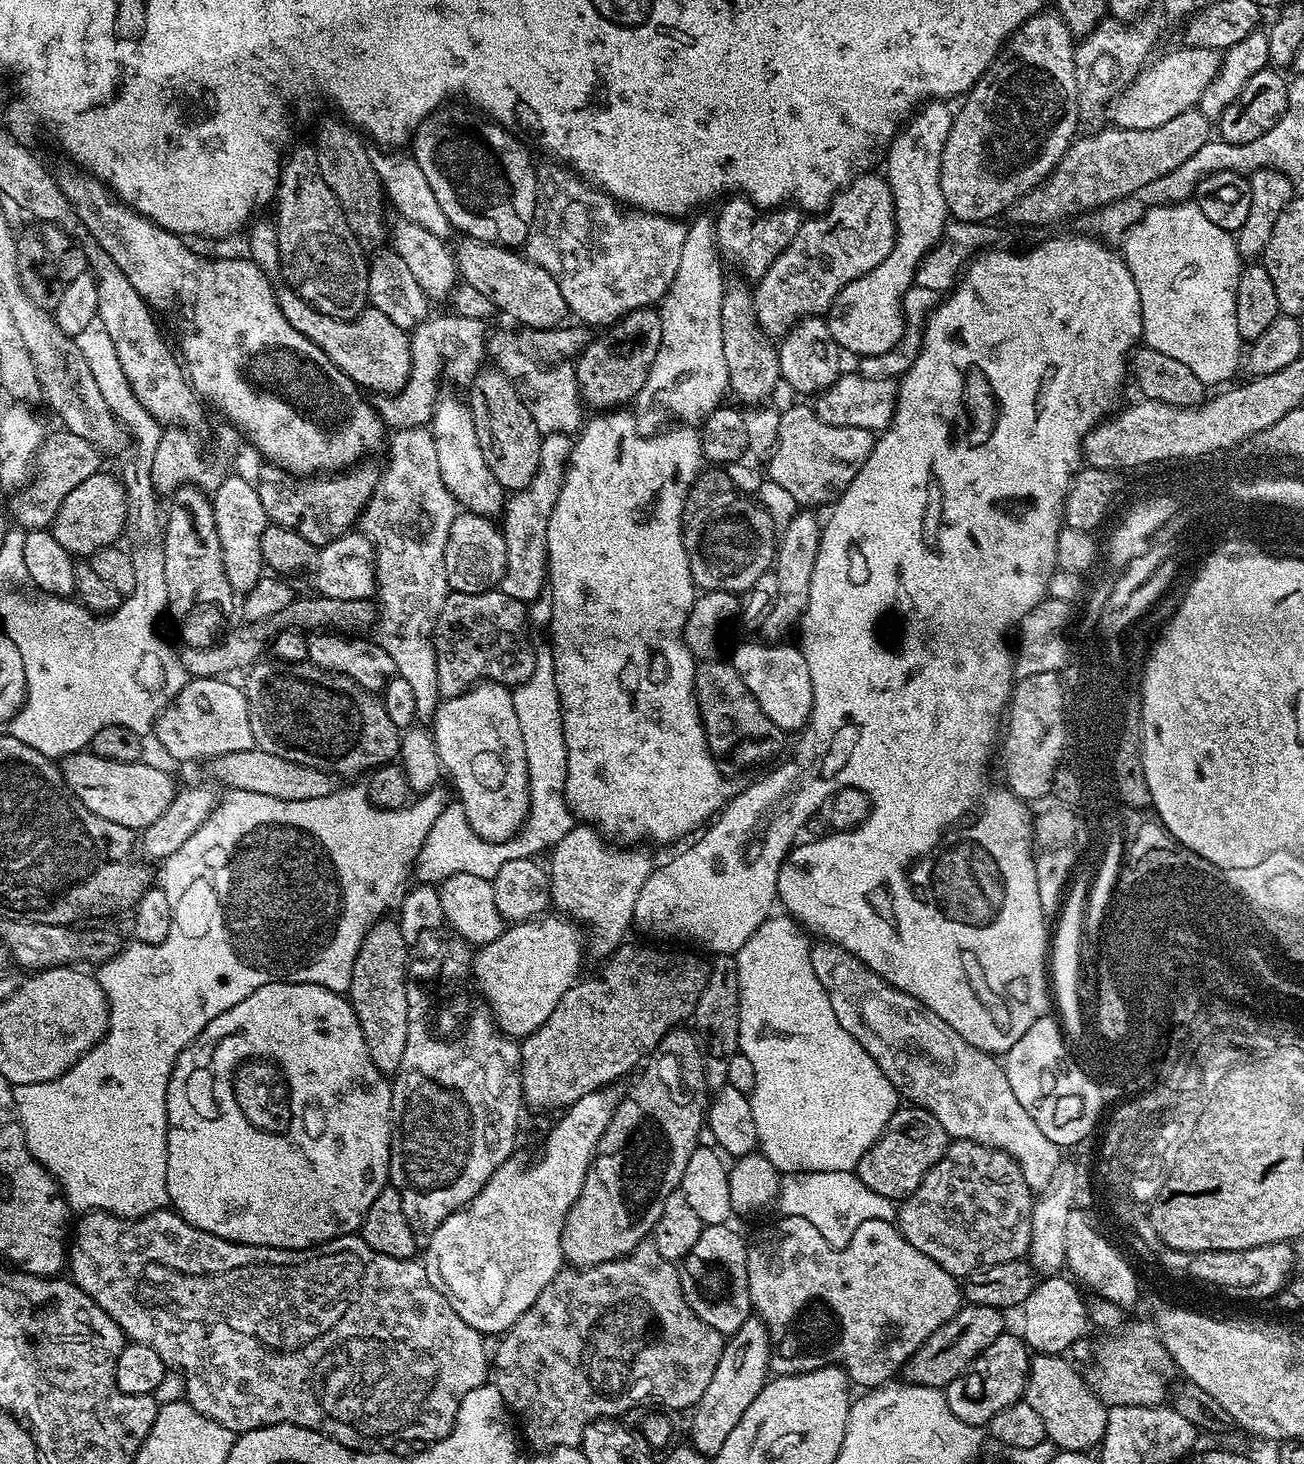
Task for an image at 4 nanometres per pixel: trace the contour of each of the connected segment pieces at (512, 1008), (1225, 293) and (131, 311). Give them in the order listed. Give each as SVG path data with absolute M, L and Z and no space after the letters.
M545 914L534 920L513 923L505 927L504 933L494 942L483 945L480 952L470 960L470 976L478 987L479 995L492 1010L492 1018L500 1025L500 1031L513 1038L529 1036L550 1014L554 1014L554 1006L562 1002L562 994L570 990L577 980L581 979L580 963L586 956L586 940L578 927L577 921L564 914Z
M1195 202L1158 204L1149 208L1143 218L1128 229L1122 247L1124 264L1134 278L1134 286L1138 286L1138 302L1142 302L1143 343L1190 366L1205 386L1227 385L1227 380L1242 368L1242 341L1236 313L1242 261L1236 249L1235 235L1222 230L1222 226L1214 226Z
M85 239L83 246L88 267L97 284L97 317L100 317L114 342L119 365L122 366L132 391L137 395L138 402L160 425L189 430L202 427L205 405L192 387L181 361L172 357L171 350L160 337L156 320L152 317L154 312L148 301L138 294L138 290L134 290L134 286L130 286L130 278L126 278L126 274L118 270L114 258L110 258L110 254L106 254L106 250L102 250L96 240Z

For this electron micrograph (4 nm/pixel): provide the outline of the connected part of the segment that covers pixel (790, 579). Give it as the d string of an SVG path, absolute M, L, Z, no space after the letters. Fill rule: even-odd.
M800 510L788 525L782 528L776 545L774 571L778 578L778 599L770 610L766 622L762 622L759 635L768 642L780 642L788 631L795 629L800 623L806 606L810 602L810 578L814 574L814 562L818 558L820 545L821 521L816 521L812 510Z

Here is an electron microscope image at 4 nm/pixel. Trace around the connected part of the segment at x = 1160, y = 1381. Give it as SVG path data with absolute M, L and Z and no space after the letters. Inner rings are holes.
M1125 1323L1119 1331L1104 1336L1100 1345L1095 1345L1090 1383L1093 1392L1105 1405L1134 1404L1143 1407L1163 1405L1170 1396L1173 1383L1174 1363L1166 1346L1160 1340L1155 1323ZM1096 1356L1096 1361L1095 1360ZM1168 1383L1169 1388L1168 1388Z

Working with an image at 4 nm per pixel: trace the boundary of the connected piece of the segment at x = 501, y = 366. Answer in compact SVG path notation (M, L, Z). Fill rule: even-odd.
M493 331L487 341L489 355L496 358L495 367L515 384L516 391L522 402L526 402L526 410L530 410L530 418L534 418L534 426L538 426L540 433L561 432L567 436L579 433L586 423L586 408L580 399L575 367L568 362L556 362L549 366L537 359L531 351L525 350L522 344L521 348L512 332Z

